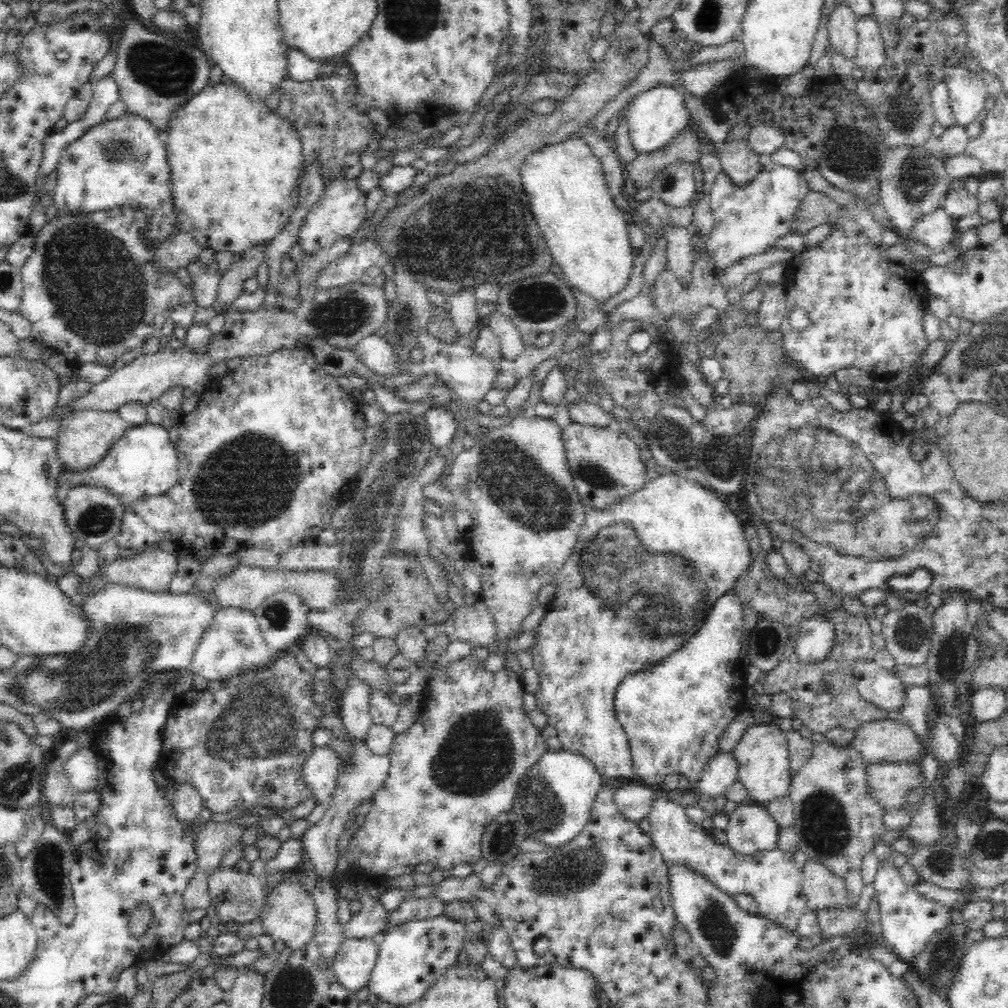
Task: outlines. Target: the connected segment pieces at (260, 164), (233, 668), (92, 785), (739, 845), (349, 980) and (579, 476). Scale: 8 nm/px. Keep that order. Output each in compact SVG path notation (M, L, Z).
M222 81L215 84L208 82L202 86L201 90L194 92L192 96L188 96L186 100L176 102L170 107L171 110L169 111L165 128L158 130L157 133L158 139L162 141L162 147L164 147L164 161L166 161L166 167L168 167L168 178L166 178L166 181L168 181L168 193L170 193L170 201L172 201L176 223L186 232L189 232L202 247L212 248L215 252L227 250L232 254L236 254L240 250L260 242L260 240L273 238L278 232L280 224L288 218L288 214L293 208L295 196L292 196L293 199L290 198L290 190L294 186L294 178L296 178L298 168L300 168L300 141L298 141L296 133L288 125L288 122L281 120L264 103L254 105L238 88Z
M222 607L212 626L204 633L190 670L199 683L236 678L256 670L275 669L275 662L282 654L284 650L274 648L266 640L255 611Z
M92 749L74 752L65 762L64 770L68 783L76 794L95 790L99 779L99 768L96 753Z
M739 803L727 816L727 846L744 856L772 850L779 826L761 805Z
M369 938L346 940L334 960L337 980L349 990L359 990L367 985L377 958L377 945Z
M570 422L565 428L561 428L560 436L574 492L583 506L607 506L635 492L645 482L646 467L642 462L638 445L628 434L622 434L615 426Z

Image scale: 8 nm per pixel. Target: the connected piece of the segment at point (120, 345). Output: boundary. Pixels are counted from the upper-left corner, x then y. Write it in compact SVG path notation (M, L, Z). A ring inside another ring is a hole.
M115 207L104 211L74 210L73 214L74 224L50 224L50 219L34 234L32 252L18 272L22 283L21 315L30 321L32 338L50 344L67 360L109 366L126 348L135 352L161 337L160 328L173 308L192 302L195 292L192 285L160 265L156 255L159 243L151 235L153 220L145 209L128 212Z

